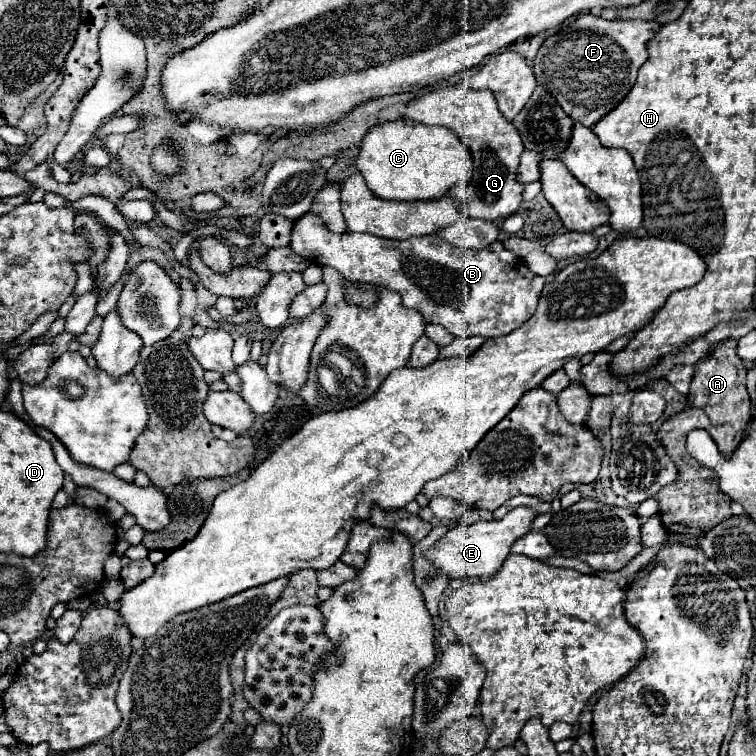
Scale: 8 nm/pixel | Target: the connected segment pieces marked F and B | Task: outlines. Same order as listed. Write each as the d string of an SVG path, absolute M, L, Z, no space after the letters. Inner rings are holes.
M586 13L564 35L556 33L542 43L534 59L536 81L560 103L566 115L592 127L618 105L626 75L628 91L634 87L638 69L648 61L646 45L656 31L660 31L656 21L606 21Z
M306 213L296 221L290 247L316 265L338 269L348 281L356 279L396 291L404 307L416 309L426 323L442 325L454 337L480 335L488 339L512 333L534 315L546 283L546 277L532 273L500 241L474 251L450 245L438 235L410 237L404 241L350 231L336 235L314 213Z

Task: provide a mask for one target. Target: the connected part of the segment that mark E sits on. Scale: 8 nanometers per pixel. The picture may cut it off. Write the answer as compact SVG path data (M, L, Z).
M516 507L514 511L506 513L504 519L492 521L478 521L474 525L458 525L450 529L444 539L440 539L432 549L426 551L426 557L450 577L492 577L500 571L502 563L510 555L510 547L516 539L524 537L530 529L534 519L538 517L536 511L528 507Z

